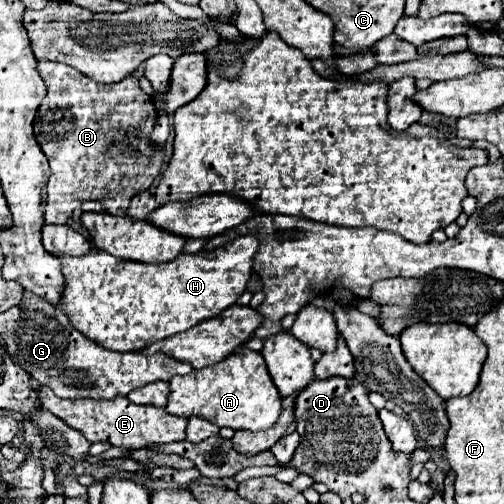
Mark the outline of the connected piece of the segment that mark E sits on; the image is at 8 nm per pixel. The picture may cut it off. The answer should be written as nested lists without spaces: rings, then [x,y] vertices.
[[[41,386],[37,394],[45,410],[53,412],[65,424],[79,430],[89,442],[109,442],[121,448],[147,448],[149,444],[185,440],[187,418],[171,416],[167,414],[165,408],[159,406],[139,406],[125,396],[117,396],[115,400],[93,400],[93,398],[65,400],[57,398],[47,386]]]

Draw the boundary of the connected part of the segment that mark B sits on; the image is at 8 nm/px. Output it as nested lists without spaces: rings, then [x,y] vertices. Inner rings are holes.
[[[39,62],[37,70],[47,84],[47,96],[43,98],[33,122],[35,138],[51,164],[45,222],[69,224],[71,212],[79,208],[83,200],[101,200],[109,214],[123,216],[129,208],[129,200],[153,184],[165,160],[165,144],[151,142],[151,132],[159,116],[153,98],[139,88],[135,76],[127,76],[121,82],[103,86],[61,62]]]

